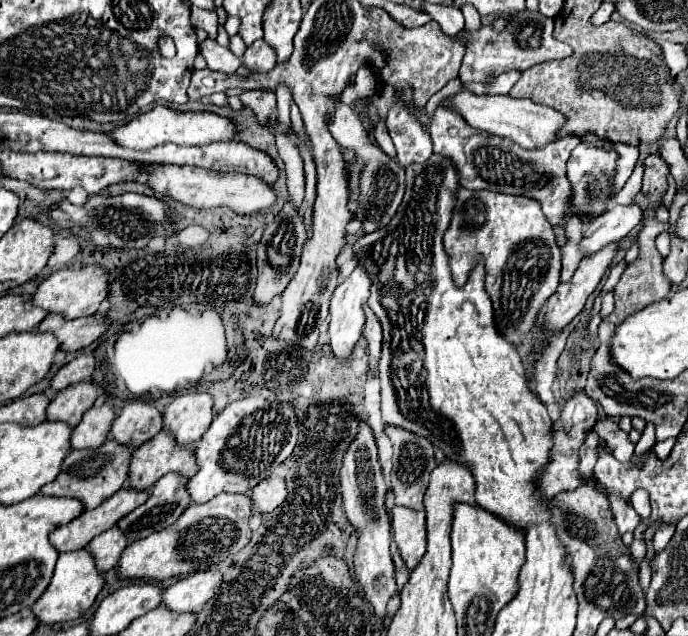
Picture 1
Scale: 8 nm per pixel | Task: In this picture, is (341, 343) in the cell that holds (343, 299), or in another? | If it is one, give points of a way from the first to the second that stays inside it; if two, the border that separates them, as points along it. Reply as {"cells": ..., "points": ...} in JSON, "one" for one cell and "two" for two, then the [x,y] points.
{"cells":"one","points":[[345,321]]}

